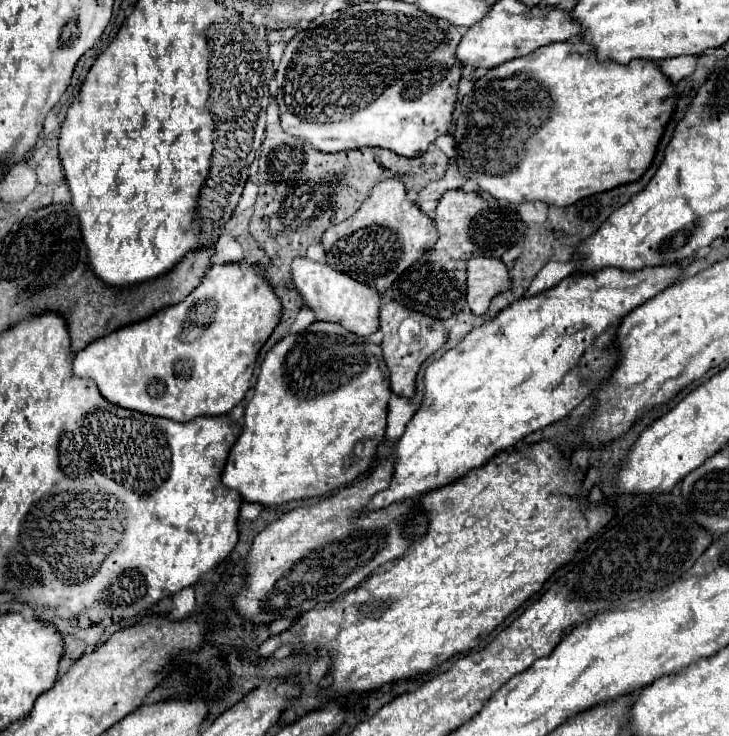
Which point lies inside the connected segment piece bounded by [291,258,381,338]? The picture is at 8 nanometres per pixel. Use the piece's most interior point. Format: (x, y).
(333, 297)

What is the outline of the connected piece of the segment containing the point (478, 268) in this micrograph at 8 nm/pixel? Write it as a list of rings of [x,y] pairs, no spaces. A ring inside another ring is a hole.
[[[471,258],[467,262],[467,304],[475,316],[483,316],[495,294],[511,286],[507,266],[499,258]]]

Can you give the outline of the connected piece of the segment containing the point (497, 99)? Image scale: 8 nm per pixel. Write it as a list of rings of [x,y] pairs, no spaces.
[[[581,42],[549,44],[543,48],[537,48],[535,52],[527,54],[527,56],[503,62],[501,66],[491,68],[485,76],[475,80],[475,90],[471,92],[471,110],[459,110],[455,116],[455,122],[453,122],[453,124],[457,124],[457,128],[453,132],[455,150],[457,150],[455,158],[459,162],[461,174],[465,174],[465,178],[475,178],[481,192],[487,192],[501,202],[507,202],[507,204],[545,202],[551,206],[569,206],[581,198],[611,190],[619,184],[633,182],[643,176],[643,172],[649,168],[649,164],[655,156],[655,148],[663,134],[663,128],[665,128],[669,116],[673,114],[675,94],[677,94],[675,88],[669,84],[667,76],[663,76],[657,62],[653,62],[653,60],[633,60],[625,66],[617,64],[617,62],[599,64],[599,62],[593,62],[593,54],[589,54],[589,50],[585,50],[585,46],[581,46]]]

